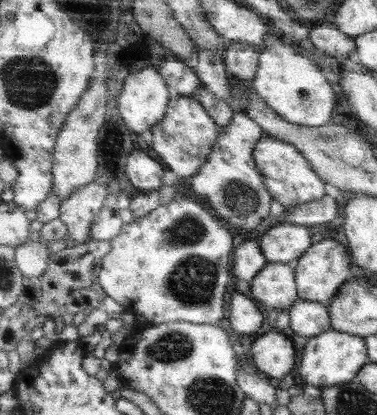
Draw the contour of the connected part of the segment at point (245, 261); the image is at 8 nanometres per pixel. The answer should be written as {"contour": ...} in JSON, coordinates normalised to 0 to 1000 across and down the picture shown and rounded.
{"contour":[[[658,581],[629,593],[623,605],[623,660],[631,675],[660,684],[711,634],[692,590]]]}

